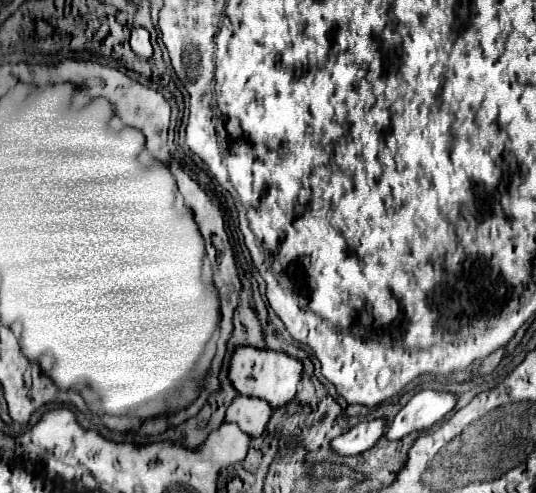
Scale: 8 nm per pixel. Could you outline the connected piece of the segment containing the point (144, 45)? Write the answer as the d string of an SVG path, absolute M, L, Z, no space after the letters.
M137 27L131 31L131 49L137 57L149 59L153 55L153 47L149 41L149 31L143 27Z

